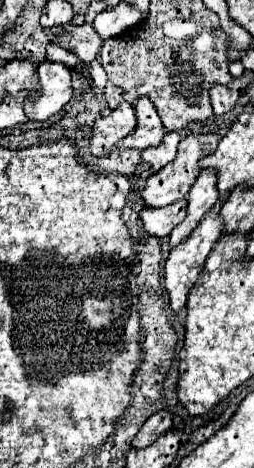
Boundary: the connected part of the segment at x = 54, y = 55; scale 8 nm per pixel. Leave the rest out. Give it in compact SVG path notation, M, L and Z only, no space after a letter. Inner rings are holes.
M50 43L46 47L47 60L50 62L62 62L69 68L76 69L78 66L84 65L82 62L78 62L77 57L69 53L65 49Z

